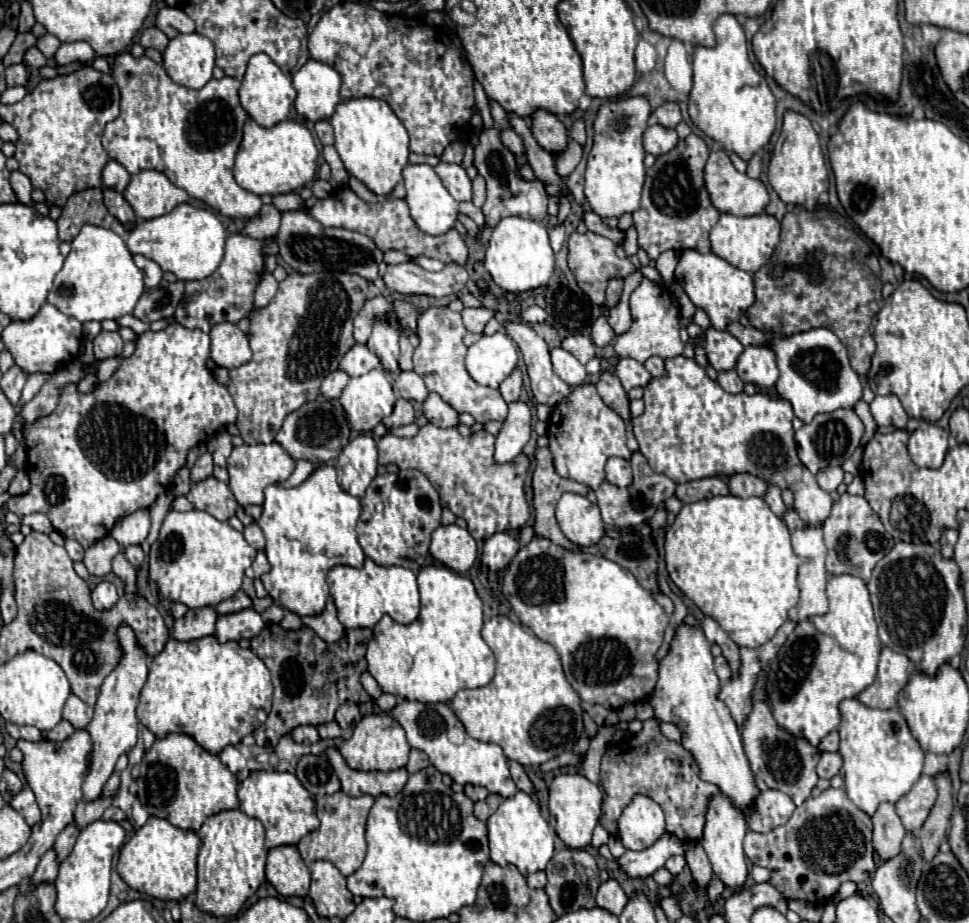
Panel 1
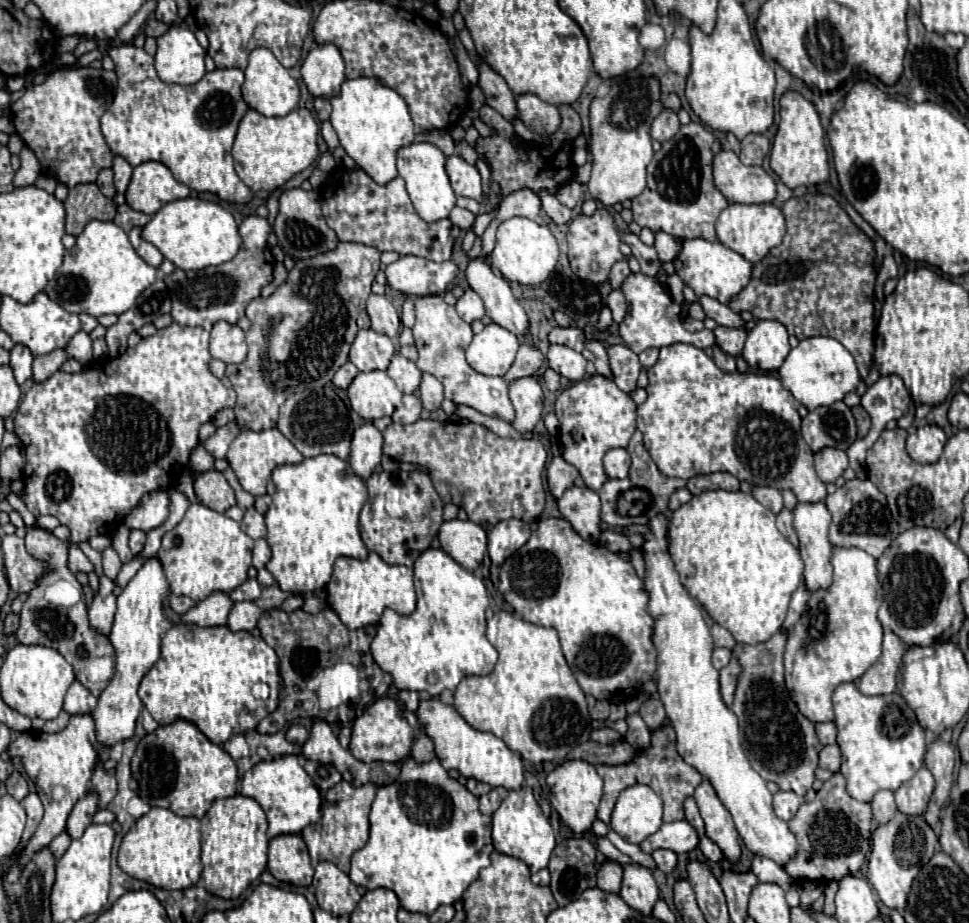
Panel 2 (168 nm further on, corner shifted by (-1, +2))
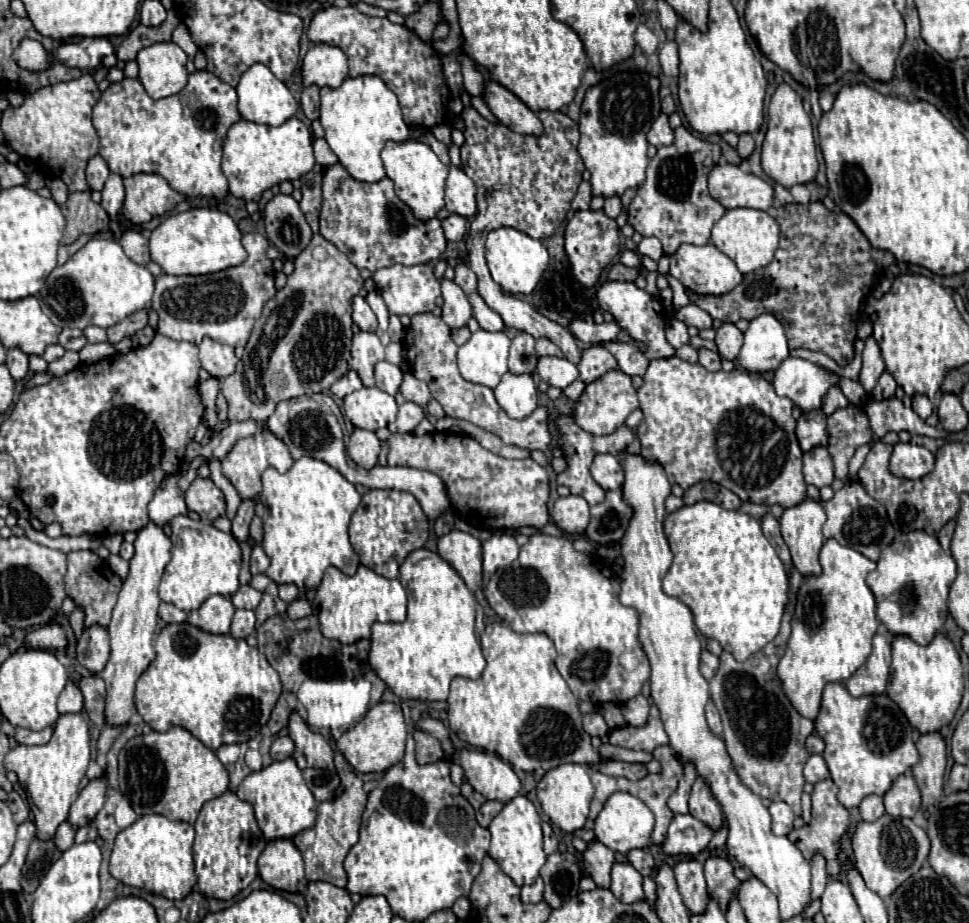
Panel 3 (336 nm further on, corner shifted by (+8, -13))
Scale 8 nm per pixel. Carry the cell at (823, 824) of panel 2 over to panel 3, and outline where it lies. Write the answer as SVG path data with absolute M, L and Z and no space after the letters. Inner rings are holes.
M831 778L823 780L823 782L817 782L815 784L815 790L811 794L813 798L813 816L811 816L811 822L801 826L801 828L793 828L787 838L797 844L797 848L803 852L805 860L811 862L811 858L815 854L821 854L827 862L827 874L829 876L839 876L843 870L845 870L845 856L843 856L843 848L841 848L841 840L843 836L849 832L851 828L851 814L847 808L843 808L837 800L837 786L833 784Z

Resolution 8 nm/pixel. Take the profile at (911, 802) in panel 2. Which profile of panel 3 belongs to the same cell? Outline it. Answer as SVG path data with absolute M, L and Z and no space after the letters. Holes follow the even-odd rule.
M903 774L895 780L885 794L885 810L889 816L913 818L921 806L921 792L911 774Z

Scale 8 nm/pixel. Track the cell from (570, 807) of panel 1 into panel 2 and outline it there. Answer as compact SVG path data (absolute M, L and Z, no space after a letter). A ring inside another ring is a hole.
M568 759L560 763L552 773L546 777L550 787L550 803L562 817L562 821L574 831L584 833L592 827L592 821L596 819L596 809L602 799L602 777L596 773L596 767L582 759Z

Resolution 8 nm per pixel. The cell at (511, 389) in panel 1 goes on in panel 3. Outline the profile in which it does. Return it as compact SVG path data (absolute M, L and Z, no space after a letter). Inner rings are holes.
M521 332L513 338L511 342L511 352L509 352L509 372L529 372L535 374L537 370L537 354L535 354L535 338Z

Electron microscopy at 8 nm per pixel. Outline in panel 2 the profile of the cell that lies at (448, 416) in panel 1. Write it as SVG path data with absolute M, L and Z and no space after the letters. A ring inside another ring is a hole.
M422 373L422 381L420 381L420 399L424 403L424 409L434 411L440 407L444 395L442 395L442 383L430 375L430 373Z

